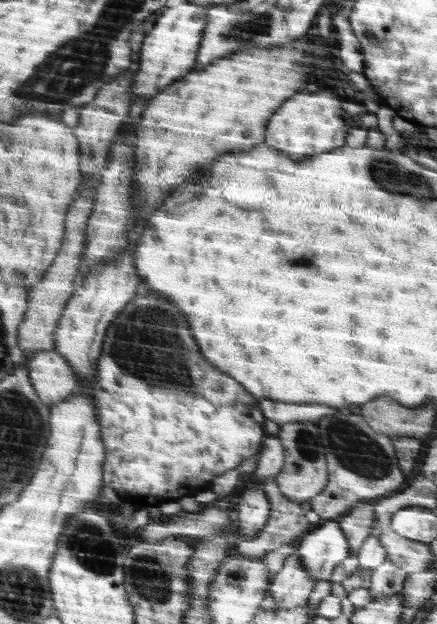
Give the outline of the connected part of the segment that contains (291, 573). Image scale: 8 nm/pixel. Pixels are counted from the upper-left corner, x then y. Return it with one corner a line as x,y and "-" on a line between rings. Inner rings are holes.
295,549
273,577
267,592
272,593
281,608
304,607
316,582
316,577
307,571
301,553

